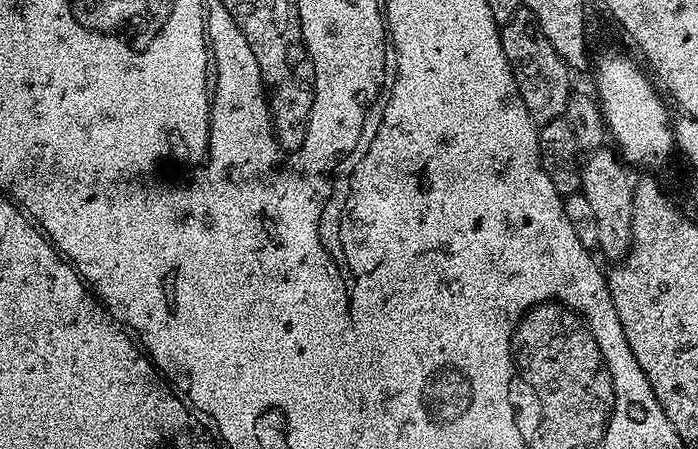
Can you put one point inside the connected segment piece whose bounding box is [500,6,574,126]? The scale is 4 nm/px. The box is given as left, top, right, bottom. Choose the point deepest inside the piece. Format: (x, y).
(540, 73)

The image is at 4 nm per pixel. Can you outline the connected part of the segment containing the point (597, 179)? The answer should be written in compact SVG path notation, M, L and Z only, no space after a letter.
M603 146L596 149L595 152L587 153L580 169L580 191L584 193L584 197L590 202L598 222L599 251L604 251L612 259L612 262L619 261L627 256L628 250L632 246L632 194L634 180L633 177L628 177L627 171L629 172L629 169L622 163L621 157L608 146Z

